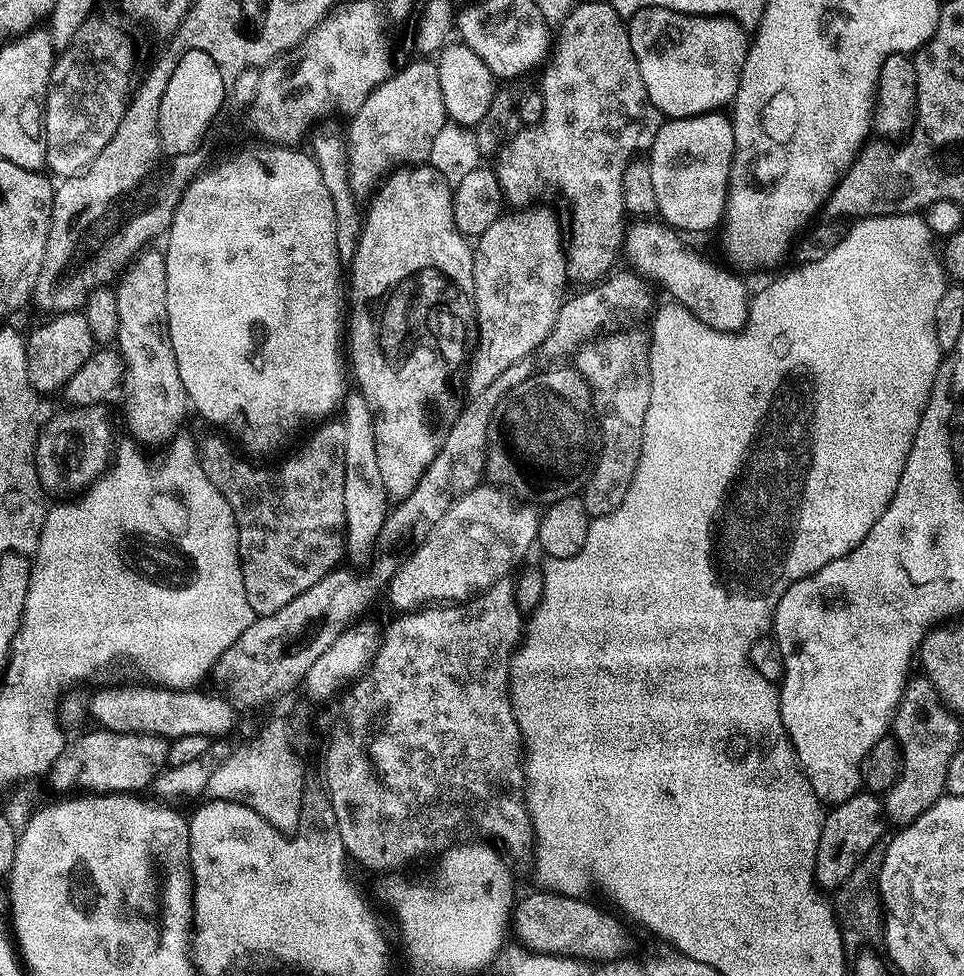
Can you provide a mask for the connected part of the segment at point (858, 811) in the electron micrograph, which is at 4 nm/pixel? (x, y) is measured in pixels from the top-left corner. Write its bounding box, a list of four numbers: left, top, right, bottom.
[816,790,886,890]

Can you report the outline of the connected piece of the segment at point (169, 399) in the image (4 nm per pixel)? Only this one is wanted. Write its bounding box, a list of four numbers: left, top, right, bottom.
[114,251,190,445]

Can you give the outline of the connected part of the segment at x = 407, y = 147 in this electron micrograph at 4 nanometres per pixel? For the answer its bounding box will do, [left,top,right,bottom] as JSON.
[346,58,449,194]

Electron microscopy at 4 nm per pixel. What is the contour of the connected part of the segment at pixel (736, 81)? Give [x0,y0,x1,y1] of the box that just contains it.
[627,8,750,118]

